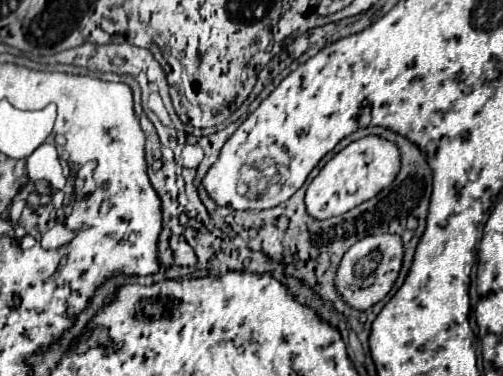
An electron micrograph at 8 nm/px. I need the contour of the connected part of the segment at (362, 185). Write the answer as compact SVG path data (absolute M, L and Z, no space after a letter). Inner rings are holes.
M376 135L362 137L350 143L346 149L342 149L338 155L334 155L312 179L306 191L306 209L314 219L328 219L334 215L342 215L378 195L384 187L388 187L396 179L398 171L400 171L400 151L392 141Z

